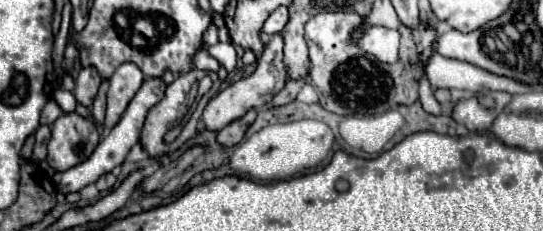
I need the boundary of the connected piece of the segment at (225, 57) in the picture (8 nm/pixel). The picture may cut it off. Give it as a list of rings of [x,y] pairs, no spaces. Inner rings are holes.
[[[217,43],[217,45],[211,45],[209,49],[209,55],[215,57],[227,71],[233,71],[235,65],[237,65],[237,53],[233,49],[231,43]]]

